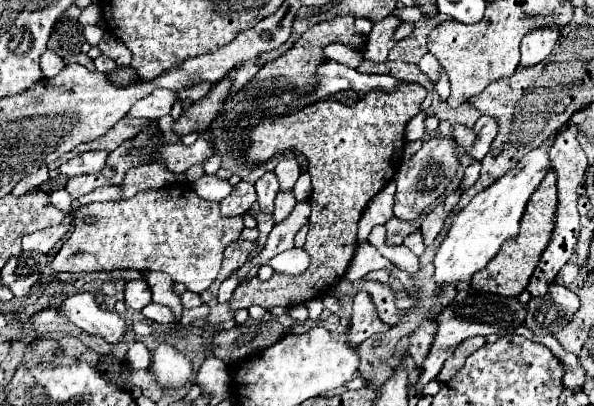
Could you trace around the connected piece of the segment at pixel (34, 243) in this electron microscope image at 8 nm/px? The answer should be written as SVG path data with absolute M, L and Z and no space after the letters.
M62 223L62 225L56 225L56 227L46 227L42 231L34 231L34 233L28 233L22 237L22 247L24 249L36 249L40 253L50 253L58 241L62 241L68 233L70 225L68 223Z

